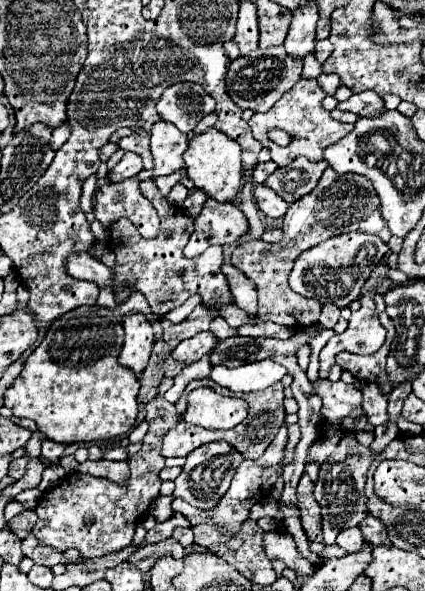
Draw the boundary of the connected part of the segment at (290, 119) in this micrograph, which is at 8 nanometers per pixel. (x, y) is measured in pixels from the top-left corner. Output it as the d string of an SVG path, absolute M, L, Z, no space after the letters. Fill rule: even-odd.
M300 79L298 85L294 85L288 93L284 93L284 97L266 113L254 113L252 119L248 121L250 123L250 129L252 129L252 135L256 141L262 143L262 147L266 147L270 153L272 153L272 161L278 165L278 167L286 167L290 161L294 161L298 155L306 155L310 161L322 161L322 151L340 141L342 137L346 137L354 125L348 125L348 123L338 123L330 117L330 111L326 111L322 107L322 99L326 97L326 93L322 91L322 87L318 85L316 79ZM270 125L278 125L280 129L288 131L290 137L292 137L292 143L288 147L278 147L276 143L272 143L268 139L268 129Z

